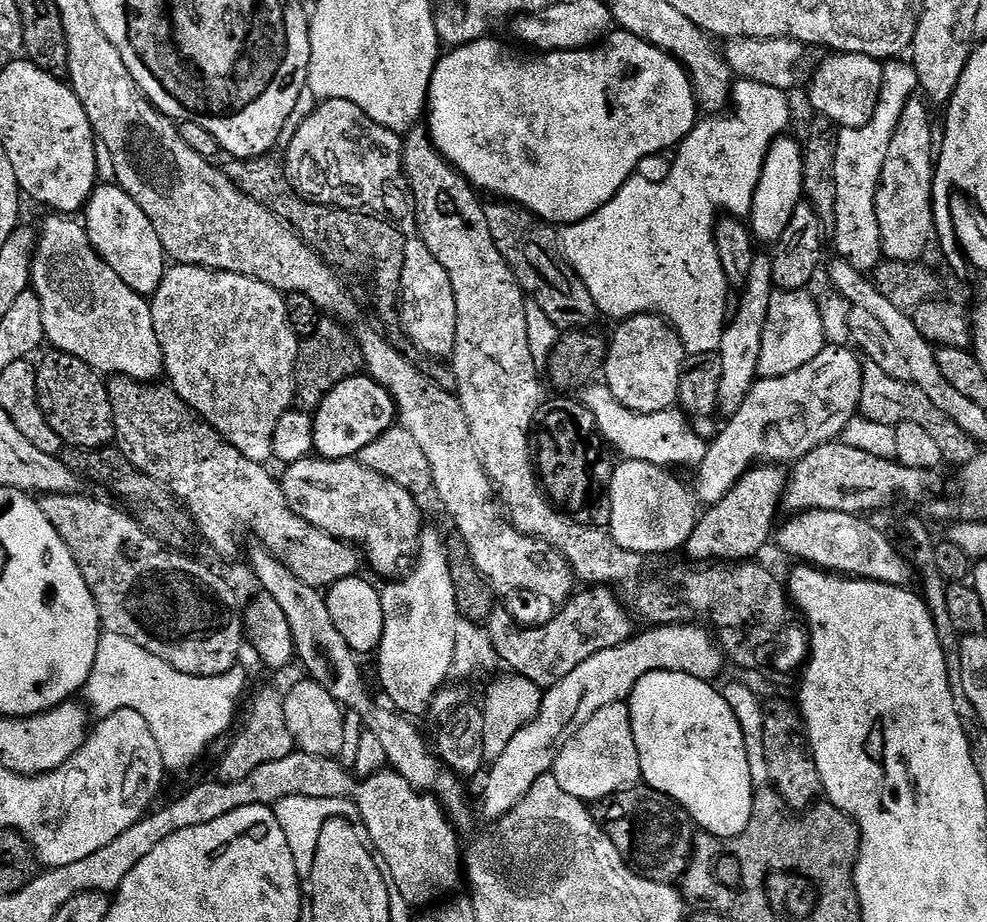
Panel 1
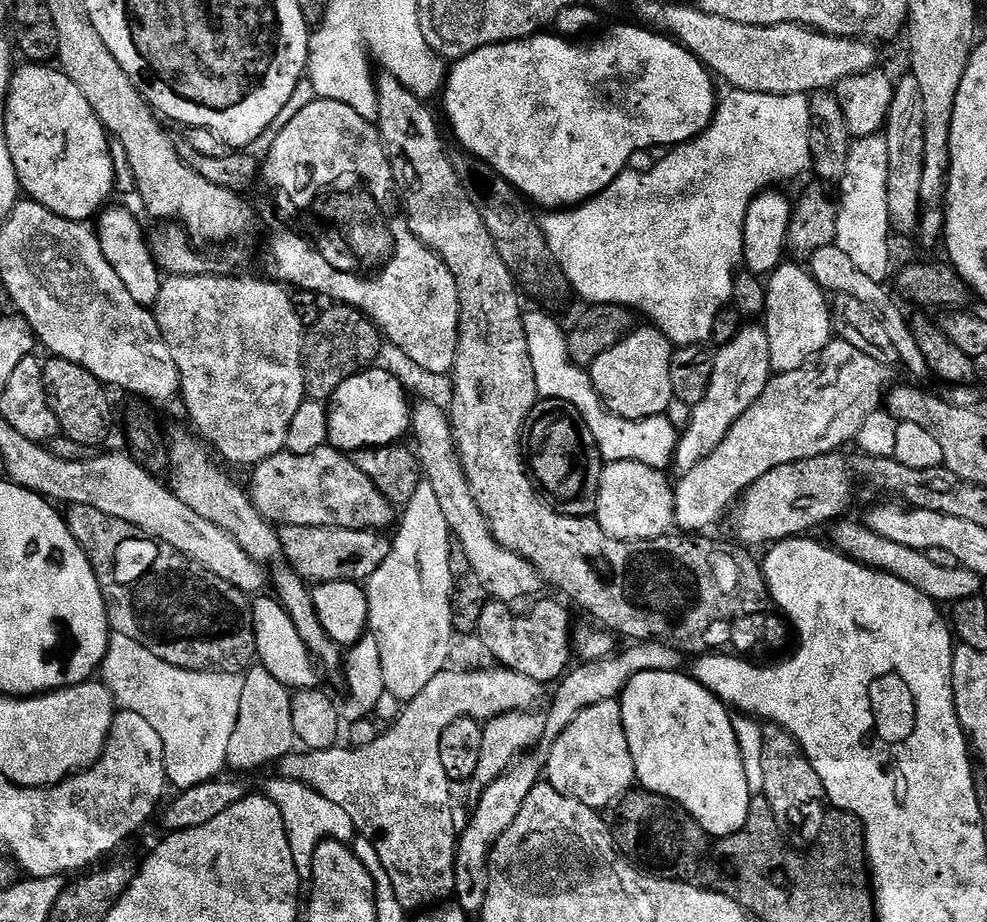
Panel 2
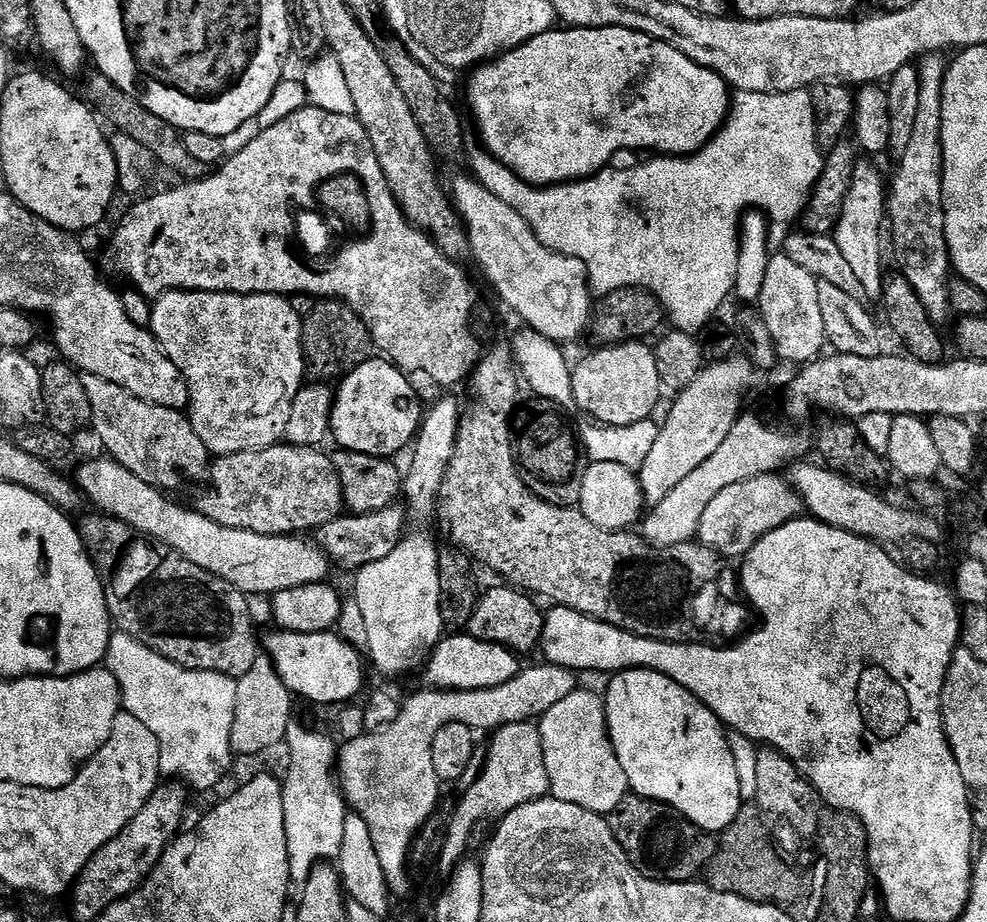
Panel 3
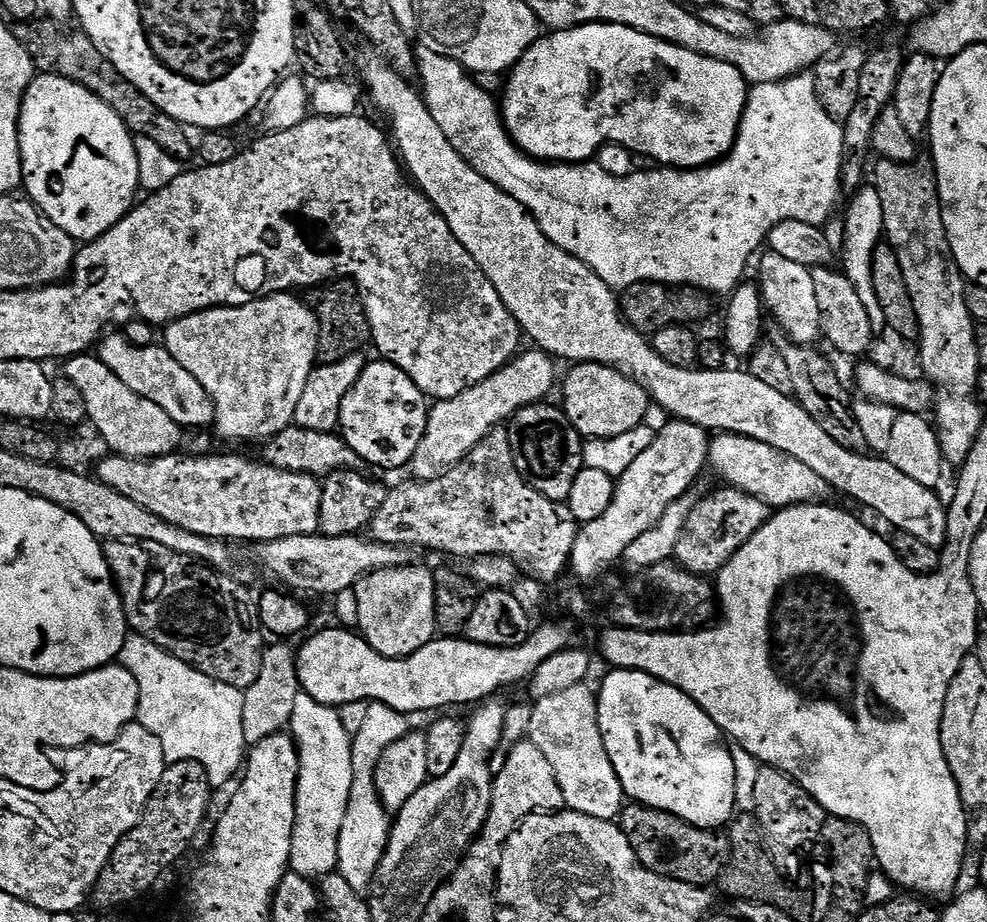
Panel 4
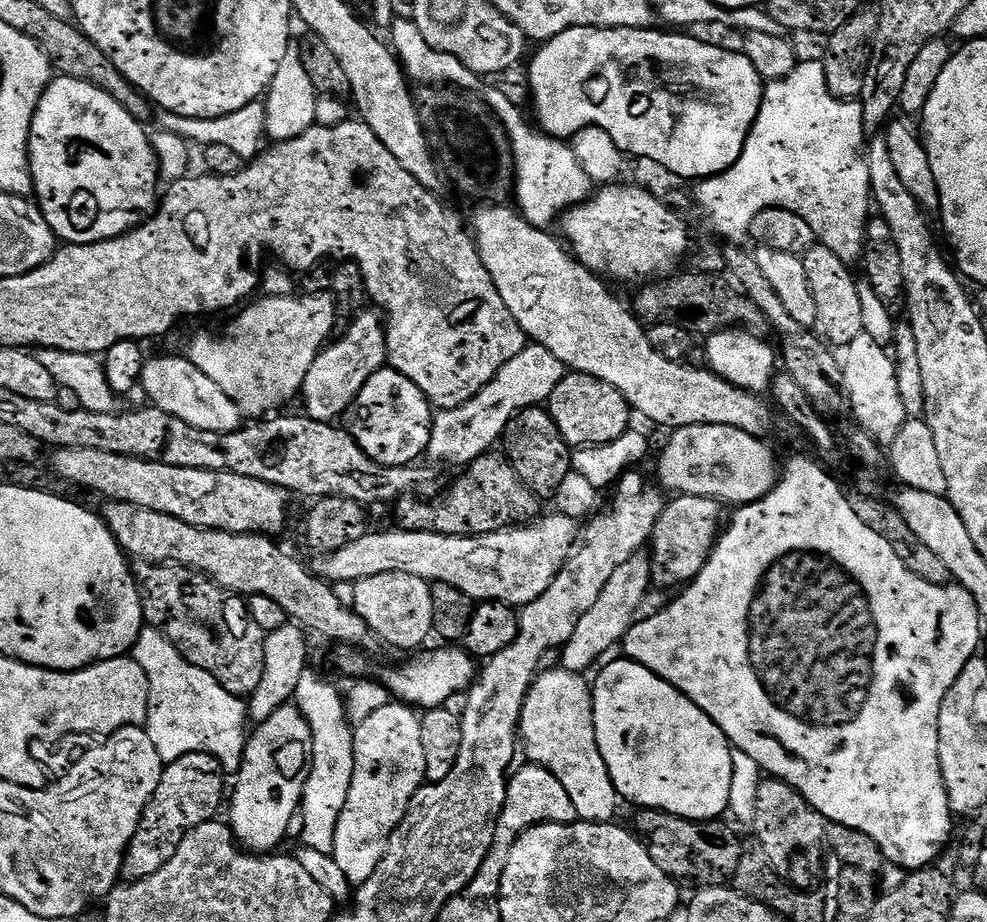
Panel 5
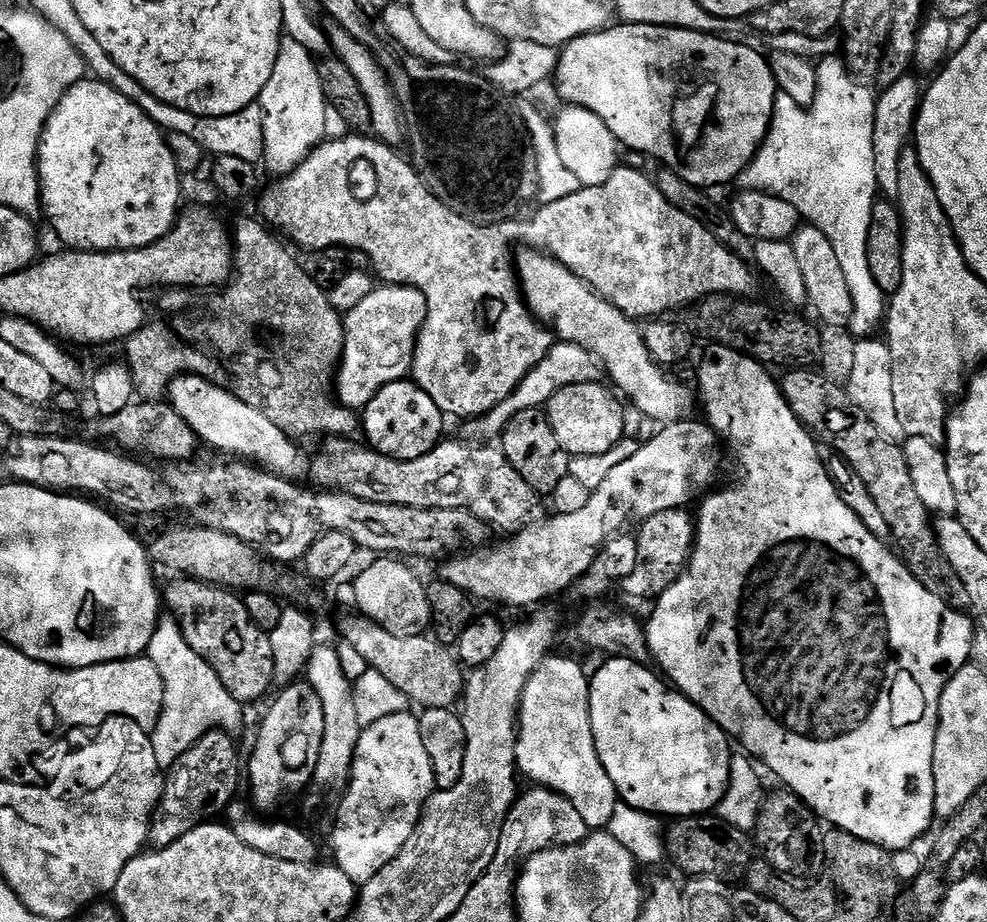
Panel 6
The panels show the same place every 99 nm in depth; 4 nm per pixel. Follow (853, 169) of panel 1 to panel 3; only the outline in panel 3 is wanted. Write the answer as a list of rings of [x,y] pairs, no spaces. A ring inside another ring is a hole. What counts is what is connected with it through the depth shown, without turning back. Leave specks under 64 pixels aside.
[[[857,163],[850,194],[846,198],[846,210],[842,210],[842,218],[836,224],[834,237],[871,301],[879,301],[884,295],[886,271],[884,272],[884,264],[880,261],[880,231],[883,228],[885,231],[886,176],[884,180],[883,174],[872,164]]]

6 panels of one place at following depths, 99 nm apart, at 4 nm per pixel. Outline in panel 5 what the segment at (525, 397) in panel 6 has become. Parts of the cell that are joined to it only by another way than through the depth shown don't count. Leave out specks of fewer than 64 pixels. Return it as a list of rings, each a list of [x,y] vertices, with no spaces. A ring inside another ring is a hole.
[[[529,343],[498,374],[462,406],[446,408],[435,413],[428,443],[427,459],[441,460],[444,464],[467,466],[480,456],[491,453],[507,433],[508,423],[527,408],[543,405],[554,394],[554,386],[562,382],[566,367],[542,345]]]

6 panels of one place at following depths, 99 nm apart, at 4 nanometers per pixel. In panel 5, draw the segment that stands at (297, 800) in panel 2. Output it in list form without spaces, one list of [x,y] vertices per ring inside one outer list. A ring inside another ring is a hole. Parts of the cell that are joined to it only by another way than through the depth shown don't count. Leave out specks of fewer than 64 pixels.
[[[306,670],[298,681],[294,703],[300,713],[310,722],[314,734],[314,754],[312,769],[306,778],[304,796],[300,800],[298,832],[303,847],[322,850],[322,854],[332,855],[334,850],[334,830],[338,830],[338,818],[346,806],[346,794],[350,794],[350,782],[354,778],[354,728],[348,723],[345,697],[328,680],[323,680],[313,670]]]

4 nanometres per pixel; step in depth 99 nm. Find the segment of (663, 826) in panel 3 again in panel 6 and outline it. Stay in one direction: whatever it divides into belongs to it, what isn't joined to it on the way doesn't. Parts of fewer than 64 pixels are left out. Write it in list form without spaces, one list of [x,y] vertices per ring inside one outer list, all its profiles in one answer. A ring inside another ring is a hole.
[[[712,814],[676,818],[669,824],[672,825],[666,828],[666,856],[685,872],[685,877],[710,876],[725,882],[740,882],[747,877],[754,859],[754,844],[749,833]]]

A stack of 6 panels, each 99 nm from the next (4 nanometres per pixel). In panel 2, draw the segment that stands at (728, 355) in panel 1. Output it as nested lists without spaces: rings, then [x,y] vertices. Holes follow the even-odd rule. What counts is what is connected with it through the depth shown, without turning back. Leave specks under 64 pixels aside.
[[[748,322],[745,328],[740,328],[733,334],[732,340],[728,340],[720,348],[720,353],[715,353],[712,361],[712,377],[710,378],[710,386],[706,390],[706,398],[702,398],[702,402],[691,405],[690,412],[692,417],[688,420],[688,429],[679,433],[676,441],[676,454],[674,457],[674,468],[677,473],[683,474],[694,470],[694,466],[698,466],[698,462],[702,462],[720,443],[728,436],[730,426],[734,426],[734,422],[738,422],[738,418],[742,418],[742,414],[746,414],[746,410],[750,410],[750,406],[754,406],[754,402],[758,402],[758,398],[762,394],[762,390],[766,390],[769,380],[772,379],[774,373],[772,371],[772,363],[770,362],[770,342],[763,323]]]

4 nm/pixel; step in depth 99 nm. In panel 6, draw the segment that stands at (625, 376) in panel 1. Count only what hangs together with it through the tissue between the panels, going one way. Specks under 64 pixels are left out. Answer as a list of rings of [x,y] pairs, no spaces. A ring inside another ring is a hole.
[[[603,383],[575,384],[558,390],[549,398],[546,405],[548,421],[558,442],[562,442],[562,450],[566,450],[569,457],[606,454],[606,450],[617,447],[623,441],[620,439],[624,436],[624,408],[616,401],[617,393],[611,387],[604,387]]]

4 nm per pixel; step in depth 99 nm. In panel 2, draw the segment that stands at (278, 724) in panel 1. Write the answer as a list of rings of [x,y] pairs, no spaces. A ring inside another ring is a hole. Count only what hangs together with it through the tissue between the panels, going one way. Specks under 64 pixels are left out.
[[[253,666],[243,673],[242,706],[238,710],[238,722],[234,726],[234,735],[230,737],[230,750],[228,751],[228,768],[236,772],[256,772],[267,764],[275,765],[277,762],[297,751],[298,741],[294,734],[294,718],[292,717],[293,693],[270,670]]]

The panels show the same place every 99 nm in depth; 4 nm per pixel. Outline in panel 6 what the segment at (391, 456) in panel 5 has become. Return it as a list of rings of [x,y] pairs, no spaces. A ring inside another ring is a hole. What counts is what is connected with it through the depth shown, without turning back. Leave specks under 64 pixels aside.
[[[408,378],[378,390],[378,394],[374,394],[374,398],[362,409],[363,439],[382,455],[395,460],[413,460],[426,454],[438,443],[444,423],[446,417],[438,406],[434,406],[434,398]]]

